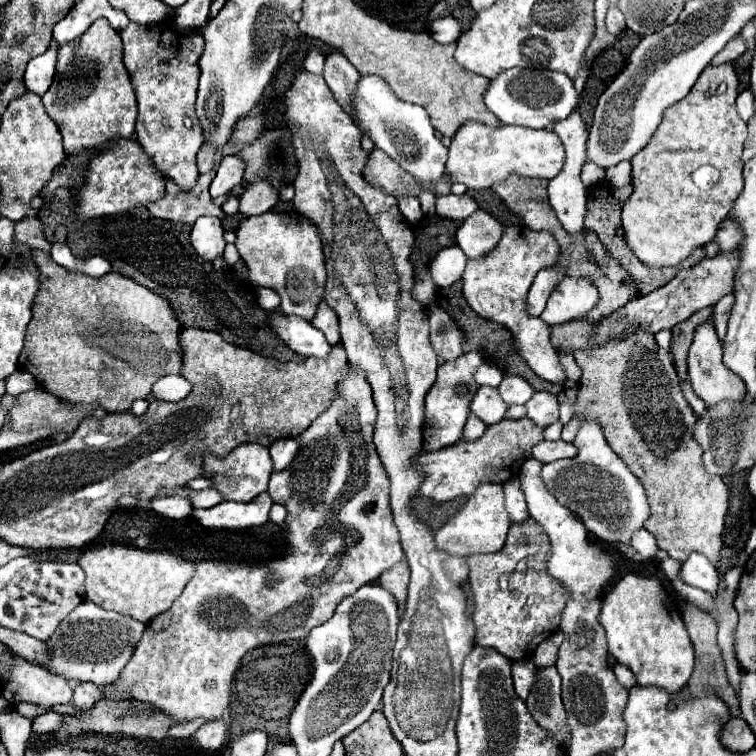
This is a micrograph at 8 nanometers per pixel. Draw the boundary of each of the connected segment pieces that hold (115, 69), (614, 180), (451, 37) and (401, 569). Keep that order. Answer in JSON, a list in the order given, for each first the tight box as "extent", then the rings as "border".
[{"extent":[41,18,137,154],"border":[[[105,18],[95,20],[73,44],[59,48],[57,74],[41,100],[63,136],[65,154],[99,148],[117,136],[133,138],[133,122],[137,118],[135,92],[121,60],[121,36]]]},{"extent":[607,162,631,186],"border":[[[619,162],[617,166],[609,168],[607,170],[607,180],[613,184],[613,186],[625,186],[625,184],[631,184],[631,162]]]},{"extent":[431,16,463,44],"border":[[[447,16],[447,18],[439,18],[431,24],[431,34],[436,42],[447,44],[447,42],[455,42],[463,34],[463,26],[453,16]]]},{"extent":[379,560,409,606],"border":[[[405,560],[397,562],[393,568],[389,568],[387,572],[383,572],[379,576],[379,584],[395,596],[395,600],[397,600],[399,606],[405,604],[407,582],[409,582],[409,566],[407,566]]]}]

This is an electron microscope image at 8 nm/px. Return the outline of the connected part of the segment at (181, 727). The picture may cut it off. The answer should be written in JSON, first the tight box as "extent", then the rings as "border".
{"extent":[167,720,203,738],"border":[[[191,720],[191,722],[185,722],[185,724],[177,724],[169,730],[167,736],[171,738],[189,738],[195,734],[195,730],[203,724],[203,720]]]}

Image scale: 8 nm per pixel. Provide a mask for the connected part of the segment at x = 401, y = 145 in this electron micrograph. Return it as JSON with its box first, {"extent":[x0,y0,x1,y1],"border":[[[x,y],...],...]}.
{"extent":[351,74,447,182],"border":[[[375,74],[359,76],[355,90],[357,92],[353,92],[351,96],[351,102],[353,102],[351,118],[355,126],[371,138],[375,148],[381,148],[383,152],[387,152],[401,168],[405,168],[417,180],[425,180],[425,182],[443,180],[447,148],[441,144],[441,140],[437,140],[427,112],[421,106],[401,102],[393,94],[389,84]]]}

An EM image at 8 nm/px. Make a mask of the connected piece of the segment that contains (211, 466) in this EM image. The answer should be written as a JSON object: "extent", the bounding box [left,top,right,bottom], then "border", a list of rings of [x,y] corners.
{"extent":[201,444,273,502],"border":[[[241,444],[233,448],[227,456],[217,456],[213,452],[205,452],[201,456],[201,476],[211,482],[211,488],[223,494],[223,500],[233,500],[233,502],[249,502],[257,494],[267,490],[269,476],[273,472],[273,462],[269,456],[269,448],[261,444]]]}

